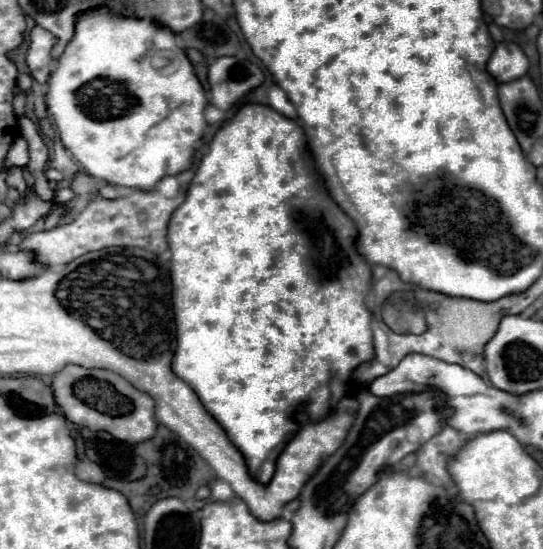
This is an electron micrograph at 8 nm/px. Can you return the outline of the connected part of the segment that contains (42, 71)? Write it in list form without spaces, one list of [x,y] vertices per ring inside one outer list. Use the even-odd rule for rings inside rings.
[[[35,26],[31,30],[31,44],[29,44],[29,52],[27,52],[27,64],[31,70],[31,76],[39,82],[45,84],[51,76],[53,70],[53,62],[51,62],[51,48],[57,44],[57,38],[41,28]]]

